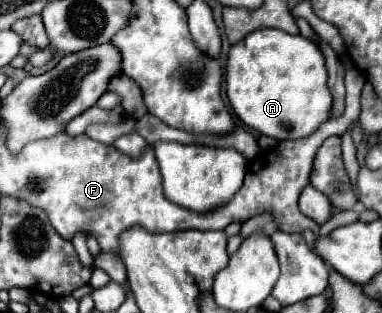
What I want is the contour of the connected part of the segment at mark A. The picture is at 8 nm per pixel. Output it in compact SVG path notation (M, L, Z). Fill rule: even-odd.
M258 29L232 45L226 65L226 95L240 121L274 139L304 139L330 119L332 95L318 45L280 29Z

